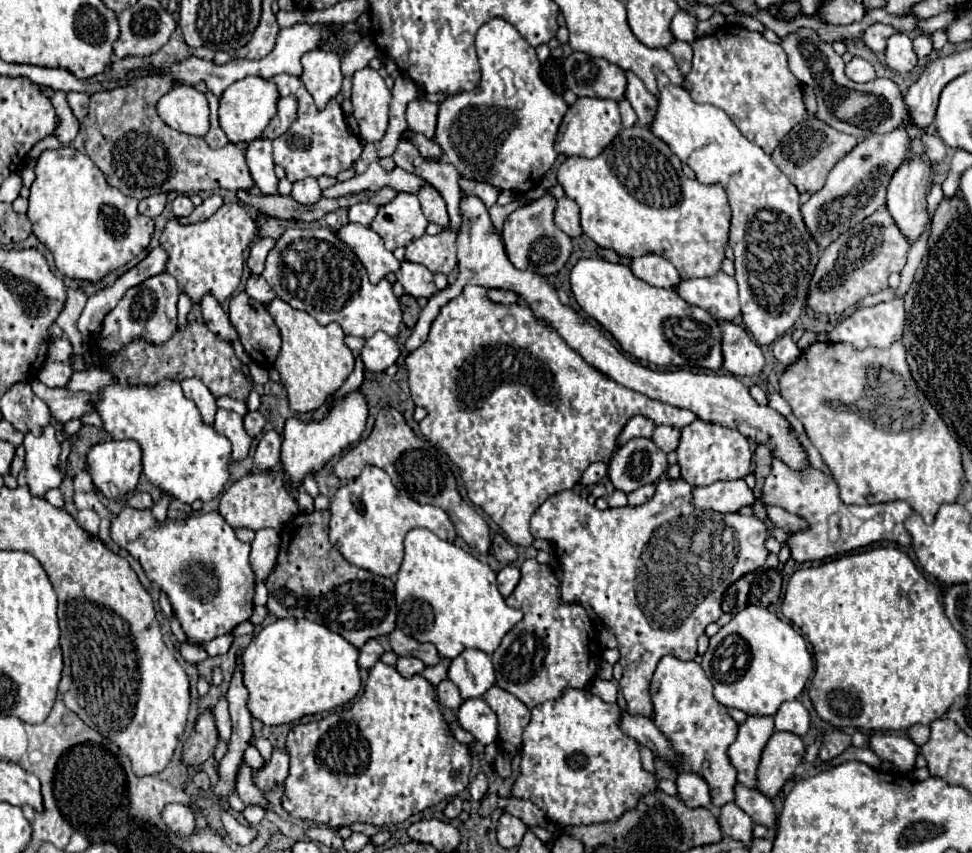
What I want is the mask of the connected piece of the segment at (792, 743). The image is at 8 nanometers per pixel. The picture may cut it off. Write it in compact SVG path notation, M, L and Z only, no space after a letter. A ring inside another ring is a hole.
M774 732L762 752L758 766L758 790L768 798L778 796L782 786L794 776L804 752L806 746L800 736L792 732Z

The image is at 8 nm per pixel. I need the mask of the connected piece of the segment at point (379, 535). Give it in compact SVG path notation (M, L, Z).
M366 466L362 474L346 486L340 486L330 500L330 542L350 564L380 576L394 576L402 564L402 540L412 528L428 528L438 538L452 542L454 524L438 506L422 506L406 494L400 494L388 474L378 466Z

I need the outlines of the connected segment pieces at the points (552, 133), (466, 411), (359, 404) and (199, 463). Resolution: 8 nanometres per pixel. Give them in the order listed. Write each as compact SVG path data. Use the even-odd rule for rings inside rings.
M502 18L486 22L476 34L476 50L484 70L480 88L448 96L440 104L434 134L434 142L442 148L438 162L452 164L462 178L488 182L500 192L528 192L556 162L554 140L568 106L542 82L534 48L512 24Z
M464 286L460 296L442 306L430 326L426 342L408 354L406 370L414 404L428 410L428 416L420 422L420 432L450 456L450 460L460 468L468 498L480 506L514 544L532 544L534 538L530 534L530 518L548 496L574 488L590 462L610 462L614 442L634 414L648 416L656 424L670 424L676 428L686 426L676 454L682 478L692 486L743 479L746 474L750 474L752 450L748 438L744 438L740 432L728 430L724 426L704 424L702 420L694 420L696 416L690 410L652 400L640 392L616 384L588 362L584 362L584 358L572 350L564 338L560 338L560 334L546 320L540 320L526 304L500 306L486 294L488 288L484 286ZM508 348L510 392L502 370Z
M360 388L346 394L344 398L334 398L332 404L326 406L326 412L320 420L288 418L284 426L282 456L280 456L282 472L286 474L288 486L296 490L308 474L322 470L330 458L338 456L350 444L358 442L358 438L366 428L366 420L368 420L368 400Z
M162 380L156 386L128 386L114 382L102 390L102 400L94 404L98 414L104 420L104 428L114 436L114 440L132 438L142 446L144 456L144 476L160 490L178 498L184 504L192 504L194 500L210 502L222 494L230 472L230 442L220 436L210 424L200 418L200 412L192 400L188 400L178 382Z

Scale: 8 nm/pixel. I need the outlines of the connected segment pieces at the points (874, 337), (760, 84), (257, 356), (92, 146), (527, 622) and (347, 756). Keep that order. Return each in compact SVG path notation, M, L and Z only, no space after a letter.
M892 300L892 302L882 302L882 304L876 304L876 306L870 306L870 308L854 312L842 324L834 326L828 334L830 334L832 342L848 342L856 350L864 350L868 346L888 348L888 346L892 346L894 342L898 342L902 338L904 322L906 322L904 300Z
M726 24L716 34L696 38L690 46L694 58L686 90L692 100L722 108L736 128L766 154L772 154L796 124L810 118L802 102L802 84L788 70L788 56L780 44L768 42L760 32Z
M246 292L234 294L230 300L230 322L236 326L244 350L260 366L272 366L280 354L282 338L272 322L266 306L250 298Z
M136 78L132 86L120 86L120 90L100 90L90 96L88 116L80 122L78 136L72 140L72 146L78 152L90 156L90 160L106 174L110 186L118 188L124 196L132 196L136 200L148 198L152 194L170 194L170 192L212 192L218 188L224 190L252 190L256 184L248 174L248 164L244 162L244 150L240 146L228 142L224 148L210 148L204 138L182 134L170 128L158 114L156 102L174 88L168 78Z
M528 558L520 572L520 582L506 598L506 604L518 606L524 618L502 638L492 654L492 662L496 684L514 694L528 708L534 708L560 698L568 686L586 688L596 678L602 650L586 610L580 604L568 604L560 598L560 582L546 564Z
M376 662L376 666L372 666L370 676L366 680L364 686L364 694L352 704L352 708L348 710L338 710L332 712L328 718L322 720L314 720L308 724L298 724L294 726L288 736L286 736L286 752L290 756L290 772L288 778L284 780L284 794L280 798L282 808L292 816L292 818L300 818L300 820L308 820L314 824L326 824L330 828L340 828L340 826L350 826L354 822L366 822L372 826L396 826L400 822L404 822L406 818L410 818L412 814L418 814L430 806L436 806L438 802L442 802L448 796L456 796L458 792L462 792L468 784L470 784L470 768L472 768L472 756L468 752L468 748L460 742L456 742L450 732L448 732L448 724L444 722L438 704L436 704L436 696L434 696L434 686L422 678L422 676L410 676L404 678L394 666Z

